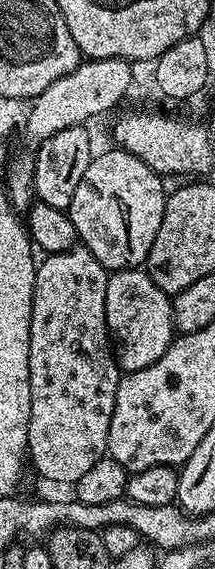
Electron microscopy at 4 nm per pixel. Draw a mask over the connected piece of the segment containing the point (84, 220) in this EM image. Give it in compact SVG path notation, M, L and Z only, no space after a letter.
M121 150L113 151L102 152L99 156L97 153L91 159L88 170L84 170L84 178L80 178L80 186L76 186L72 194L68 211L81 247L89 250L107 270L136 268L145 265L152 242L156 242L156 230L160 230L160 222L164 218L168 188L162 185L165 184L163 177L140 162L140 158Z

